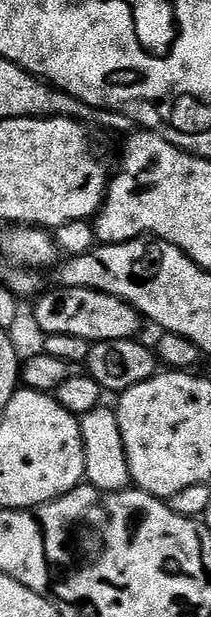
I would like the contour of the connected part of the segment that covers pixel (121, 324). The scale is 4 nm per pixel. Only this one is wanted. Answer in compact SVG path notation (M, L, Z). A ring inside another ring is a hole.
M58 286L53 289L46 295L43 293L34 306L34 322L42 329L43 335L80 336L93 344L104 340L134 338L137 330L144 326L142 315L116 296L108 296L104 292L96 292L88 288Z

